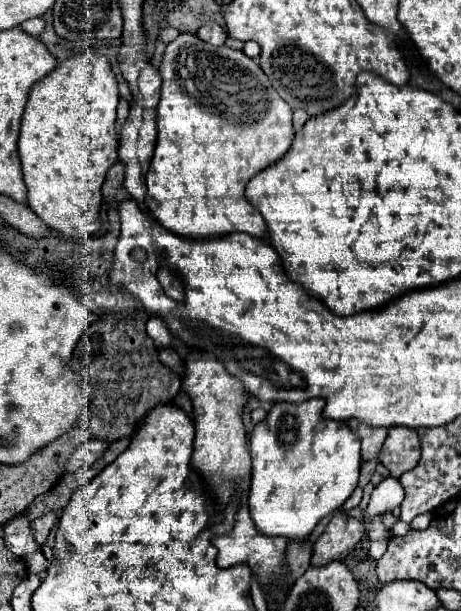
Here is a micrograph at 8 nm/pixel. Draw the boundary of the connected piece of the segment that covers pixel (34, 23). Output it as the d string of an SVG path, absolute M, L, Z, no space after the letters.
M36 16L36 18L30 18L30 20L26 20L26 22L24 22L20 28L22 28L24 32L32 34L32 36L40 36L40 34L42 34L42 30L46 28L46 22L44 22L44 18Z

